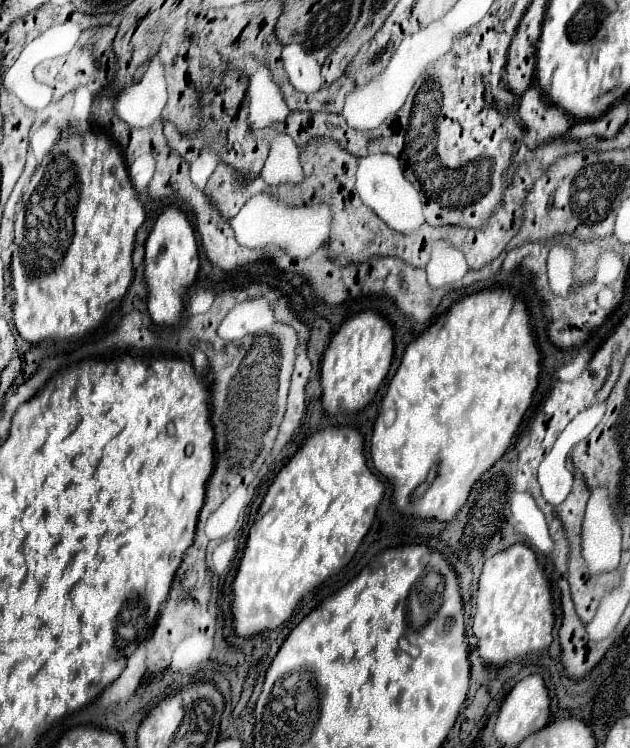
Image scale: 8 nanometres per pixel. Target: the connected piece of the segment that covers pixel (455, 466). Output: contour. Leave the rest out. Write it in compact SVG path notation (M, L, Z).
M494 288L494 290L482 290L476 294L470 294L458 302L454 302L446 314L442 314L426 332L422 332L422 336L406 348L402 364L388 384L388 392L380 404L380 412L378 412L378 418L374 424L374 436L372 436L372 448L370 448L374 466L394 484L392 502L394 502L396 510L406 516L434 518L440 522L450 522L458 514L458 510L464 506L464 502L468 500L468 494L470 494L474 482L488 468L492 468L504 456L508 446L512 444L512 438L514 438L514 434L522 422L522 416L532 402L532 394L538 386L538 372L540 372L540 350L536 348L536 342L532 336L526 304L520 296L514 296L508 290Z

